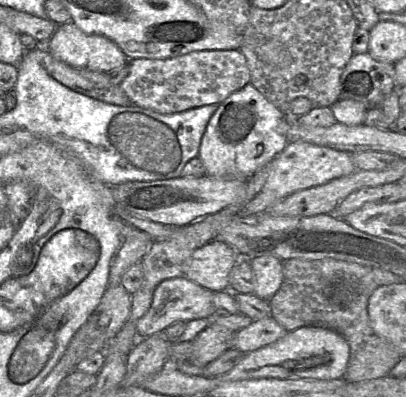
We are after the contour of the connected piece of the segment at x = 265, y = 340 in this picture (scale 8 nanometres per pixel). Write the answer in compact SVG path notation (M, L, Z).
M273 318L252 321L235 332L232 347L248 353L279 340L287 331Z

